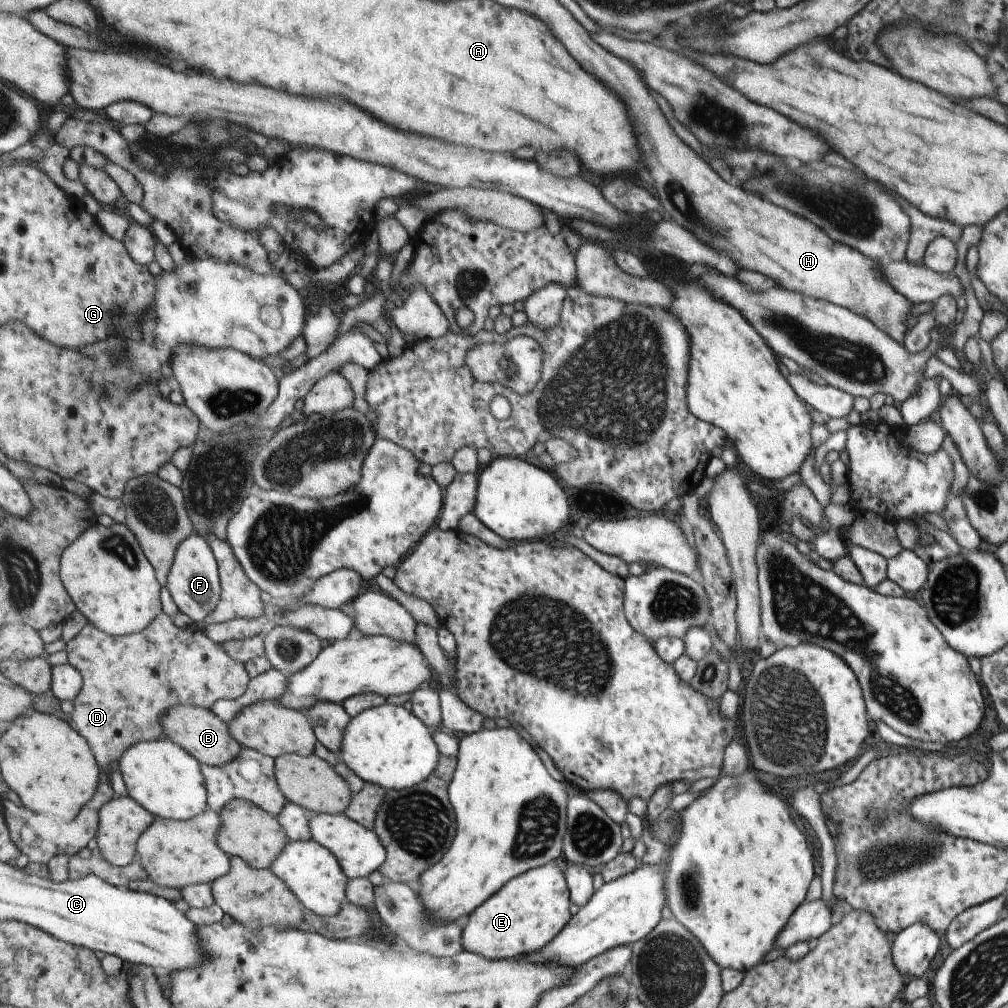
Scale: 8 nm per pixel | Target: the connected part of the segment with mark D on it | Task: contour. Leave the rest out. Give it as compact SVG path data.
M165 612L161 613L143 632L120 637L103 632L101 629L98 629L96 625L88 622L76 637L73 637L66 643L65 650L69 656L69 663L79 670L84 678L83 690L74 700L74 713L71 715L71 719L75 723L75 728L89 741L89 744L92 745L93 752L96 753L96 759L100 763L102 772L105 771L108 775L110 774L109 766L111 766L111 762L116 761L119 769L121 755L123 755L129 747L132 747L134 744L140 743L141 741L150 741L158 739L159 737L167 737L164 734L164 728L162 727L162 716L171 707L184 704L210 709L218 700L240 699L241 696L248 691L248 686L252 679L246 665L236 661L221 644L217 644L217 641L211 640L202 626L192 624L184 628L179 628L179 626L173 622L172 616L169 616L169 614Z

